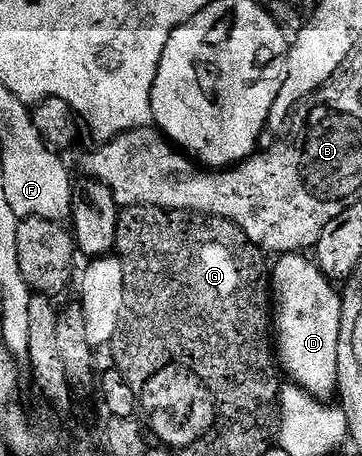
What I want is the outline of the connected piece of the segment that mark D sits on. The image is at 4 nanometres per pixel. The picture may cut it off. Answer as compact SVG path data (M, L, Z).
M282 254L272 264L272 300L276 305L276 356L283 373L291 376L301 391L323 402L338 390L338 347L342 333L342 298L337 288L319 270L313 259L302 254Z

